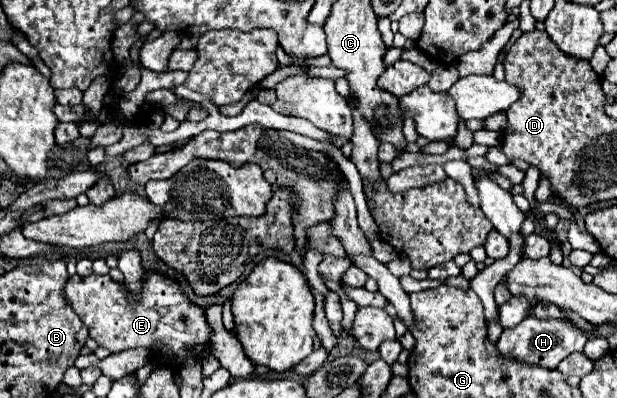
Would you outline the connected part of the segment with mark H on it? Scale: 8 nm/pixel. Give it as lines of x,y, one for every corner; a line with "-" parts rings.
529,316
521,324
517,324
515,328
505,328
499,342
497,342
497,348
501,350
501,356
517,358
527,364
539,364
545,368
557,368
557,364
563,358
567,358
569,354
583,352
585,342
587,342
585,334
579,328
575,328
573,324
569,324
567,320

